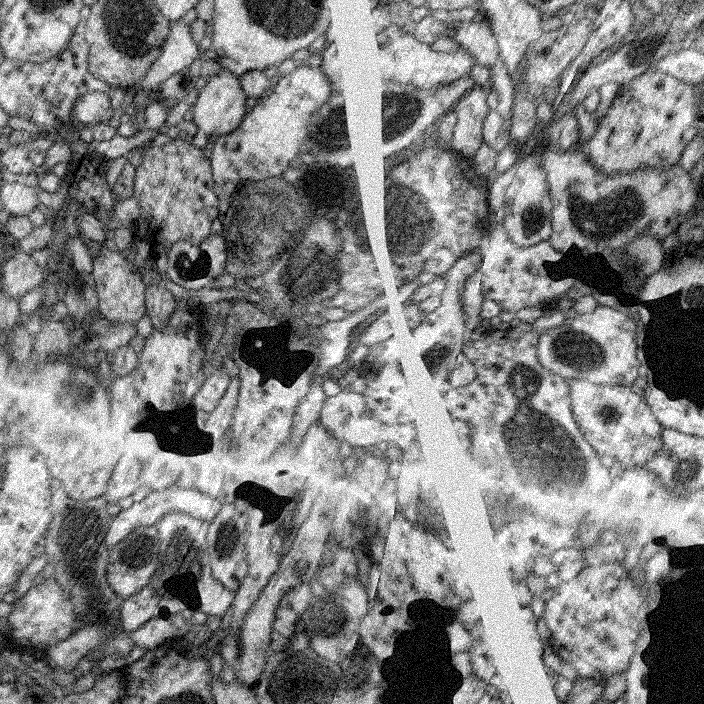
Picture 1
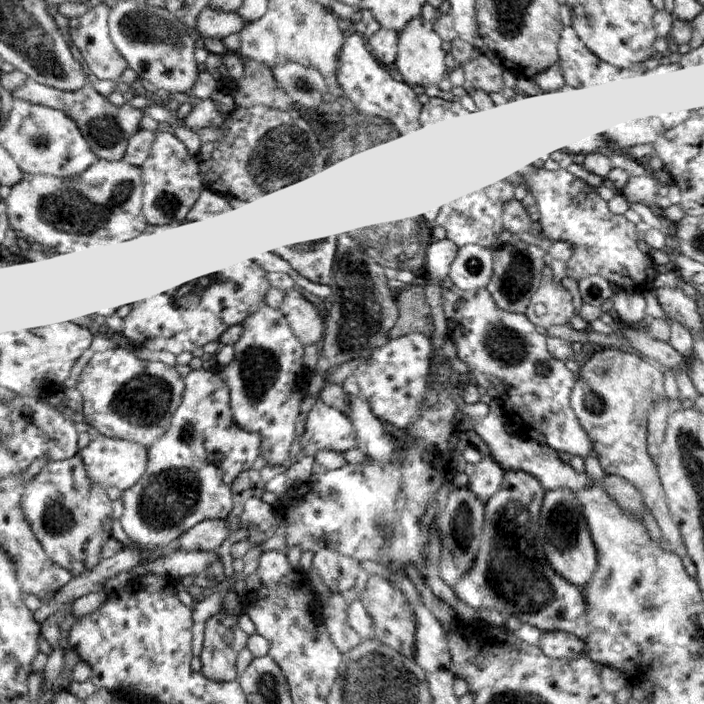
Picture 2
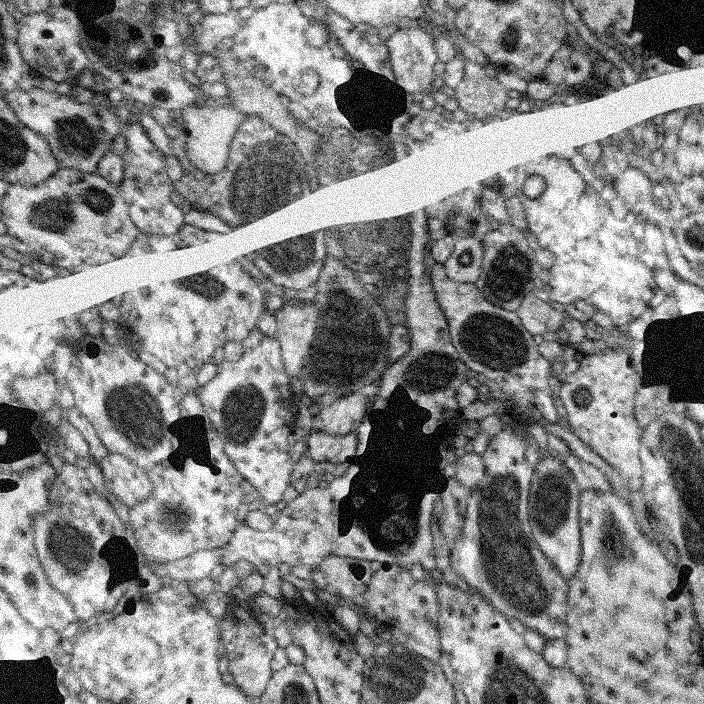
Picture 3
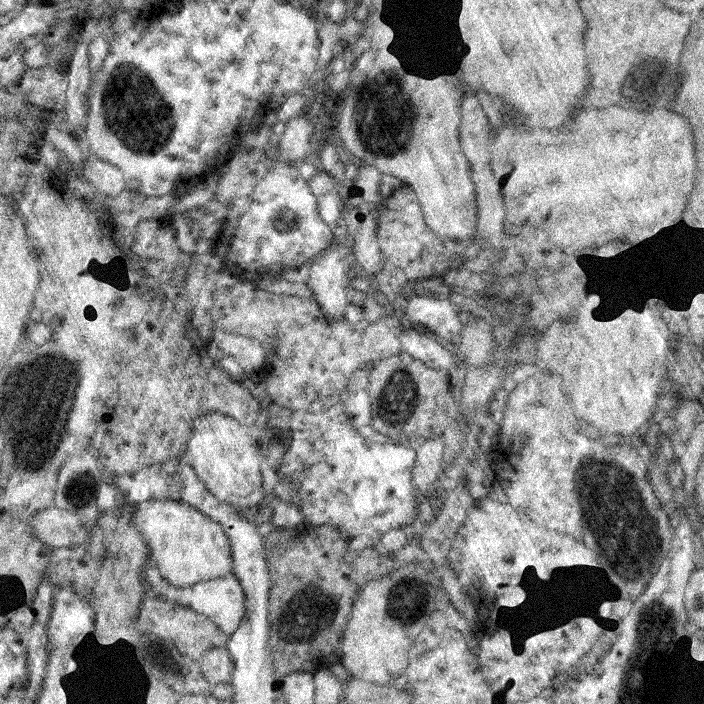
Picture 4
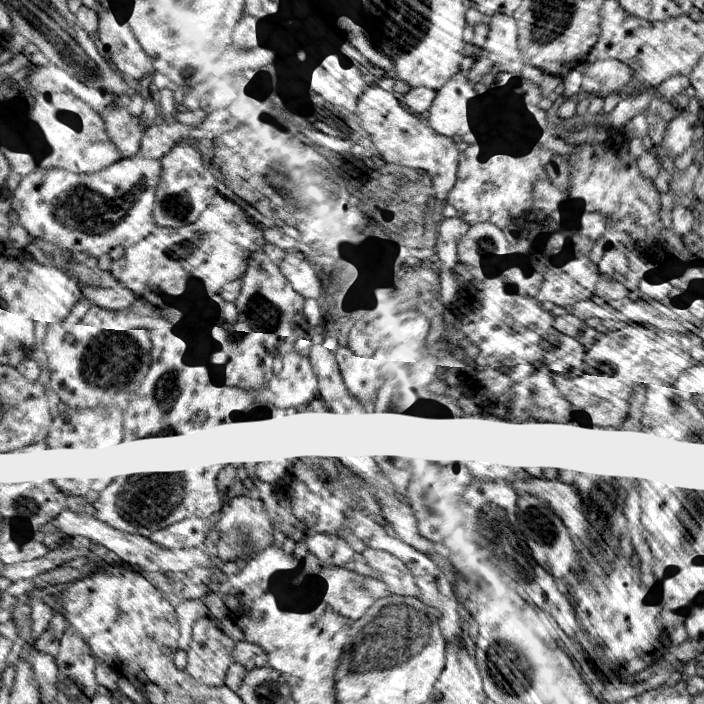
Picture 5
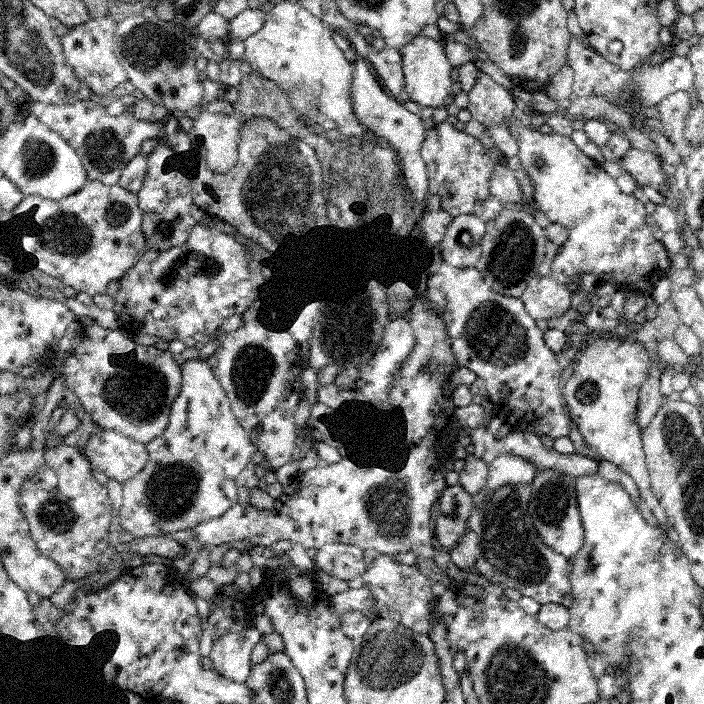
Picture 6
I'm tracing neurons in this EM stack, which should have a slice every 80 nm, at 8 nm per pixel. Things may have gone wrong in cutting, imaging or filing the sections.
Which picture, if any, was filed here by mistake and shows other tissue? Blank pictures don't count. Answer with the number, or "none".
4

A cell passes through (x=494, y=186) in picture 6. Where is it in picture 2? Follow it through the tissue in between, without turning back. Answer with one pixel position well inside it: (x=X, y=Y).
(x=514, y=218)

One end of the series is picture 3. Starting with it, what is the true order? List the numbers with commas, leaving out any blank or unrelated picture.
3, 6, 2, 5, 1

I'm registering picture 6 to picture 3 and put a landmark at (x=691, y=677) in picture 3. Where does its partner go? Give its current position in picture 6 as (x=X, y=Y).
(x=689, y=634)

